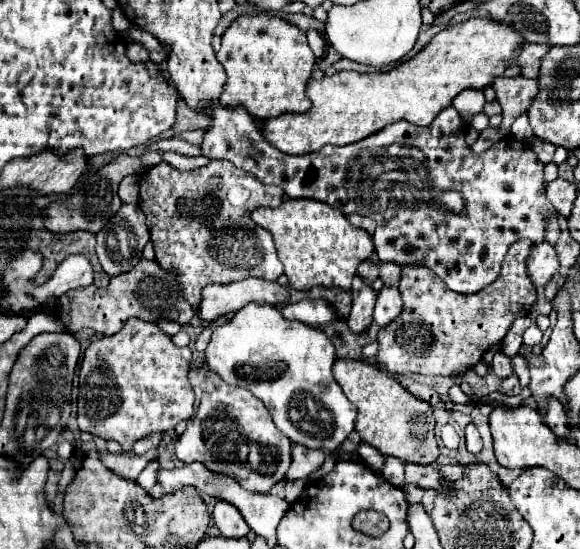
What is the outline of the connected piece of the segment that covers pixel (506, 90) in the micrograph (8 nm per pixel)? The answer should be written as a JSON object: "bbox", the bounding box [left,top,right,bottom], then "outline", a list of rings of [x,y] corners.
{"bbox":[494,78,540,128],"outline":[[[498,78],[494,82],[494,90],[496,90],[496,98],[502,106],[502,126],[508,124],[508,128],[512,126],[512,122],[528,112],[532,100],[536,98],[536,94],[540,92],[540,84],[538,80],[530,80],[530,78]]]}

